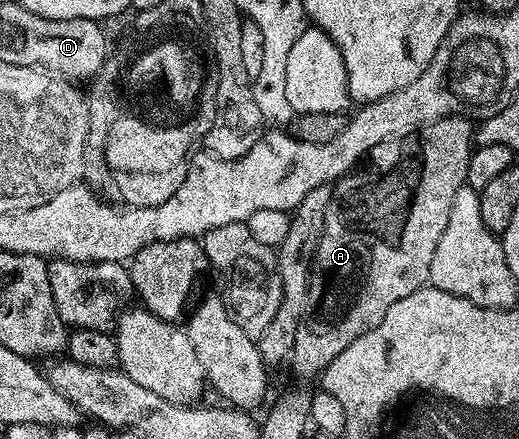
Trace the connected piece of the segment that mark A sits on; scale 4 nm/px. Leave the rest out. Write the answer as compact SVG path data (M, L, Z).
M459 115L449 119L439 119L437 123L422 127L412 135L399 140L398 147L404 150L404 163L390 168L377 183L356 187L353 191L346 192L341 199L340 196L333 197L328 202L322 237L316 246L316 252L312 255L310 264L308 304L304 310L304 316L300 318L298 333L294 333L294 349L290 356L292 371L300 379L313 378L312 380L315 380L326 369L326 365L330 365L330 361L334 361L334 357L338 357L338 353L342 353L342 349L346 349L346 345L354 345L354 341L358 341L358 337L362 337L362 333L373 331L378 325L378 321L382 321L382 317L386 317L386 309L390 309L390 305L402 301L402 297L410 297L410 293L414 293L428 283L430 261L434 261L434 249L438 249L438 237L442 237L442 229L446 229L446 221L450 221L450 205L454 205L454 197L458 193L458 189L468 182L468 166L474 150L473 120L465 119Z

